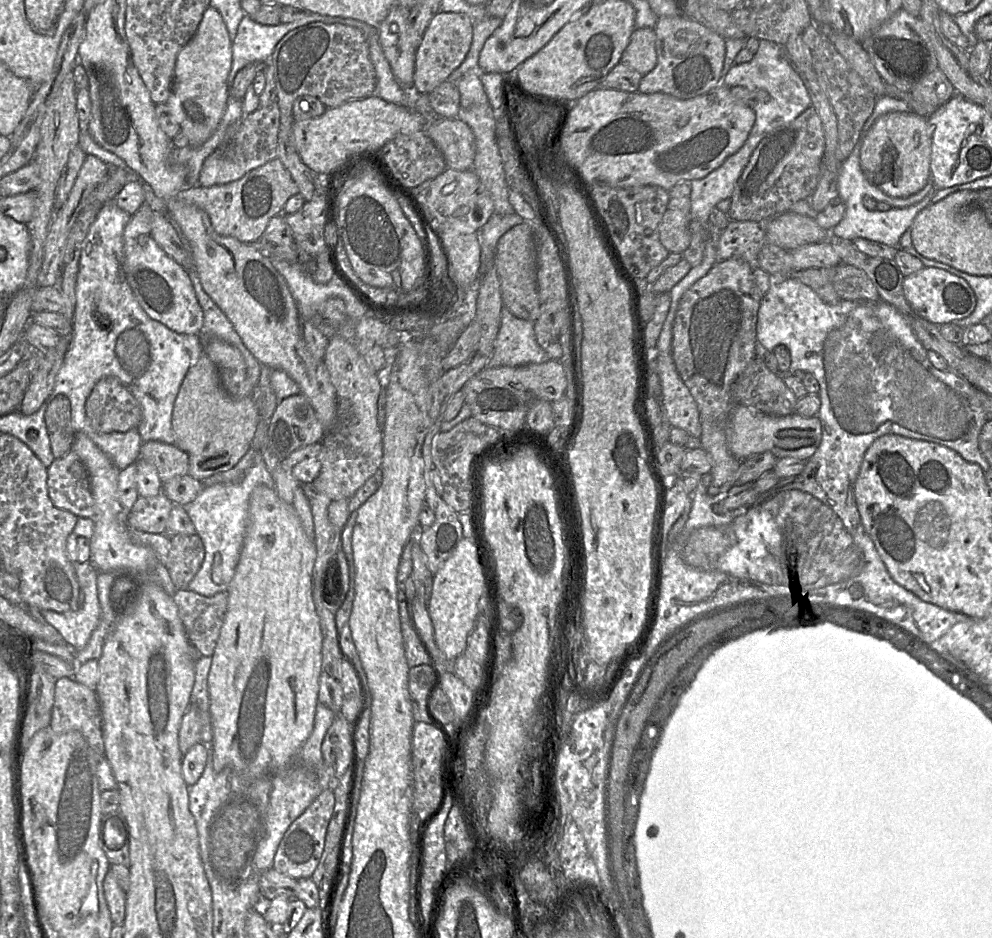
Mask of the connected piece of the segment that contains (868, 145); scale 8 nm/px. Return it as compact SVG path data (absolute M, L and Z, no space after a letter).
M889 112L880 116L861 137L860 165L870 183L885 194L905 198L920 191L930 178L931 129L928 117L914 112Z

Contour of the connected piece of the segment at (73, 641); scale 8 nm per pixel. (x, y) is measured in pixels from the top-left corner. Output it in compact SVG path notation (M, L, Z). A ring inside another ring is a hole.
M90 561L73 562L79 584L78 608L63 613L41 610L45 620L74 650L85 647L99 623L102 608L99 603L96 578L98 571Z

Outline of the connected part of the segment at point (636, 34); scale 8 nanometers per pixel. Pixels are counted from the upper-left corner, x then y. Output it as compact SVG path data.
M654 28L634 29L620 63L646 75L657 65L656 33Z

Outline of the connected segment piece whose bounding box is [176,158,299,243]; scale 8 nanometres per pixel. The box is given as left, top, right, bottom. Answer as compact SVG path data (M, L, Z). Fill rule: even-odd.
M275 158L236 181L210 187L203 187L199 183L188 185L176 195L176 200L205 211L219 235L233 237L243 243L253 243L260 239L269 220L283 212L287 200L298 193L299 188L291 174L280 159Z

